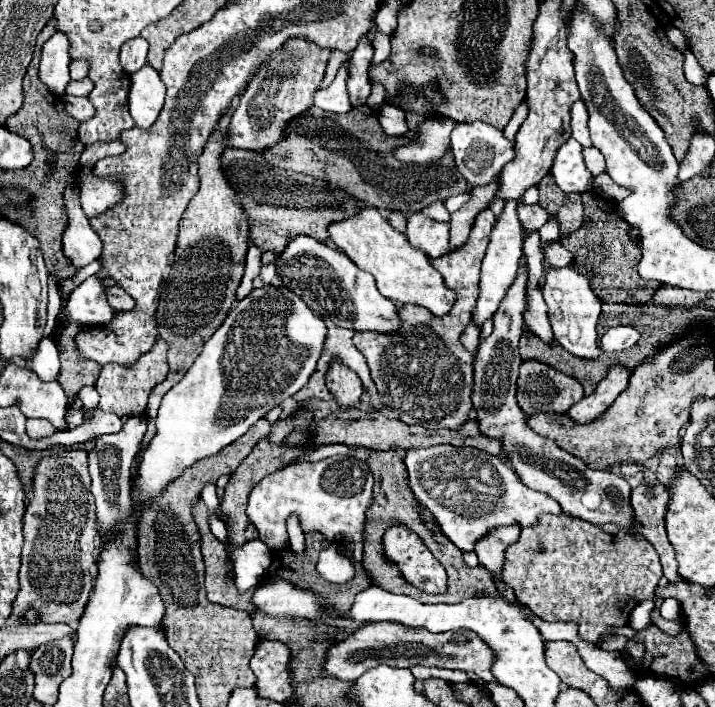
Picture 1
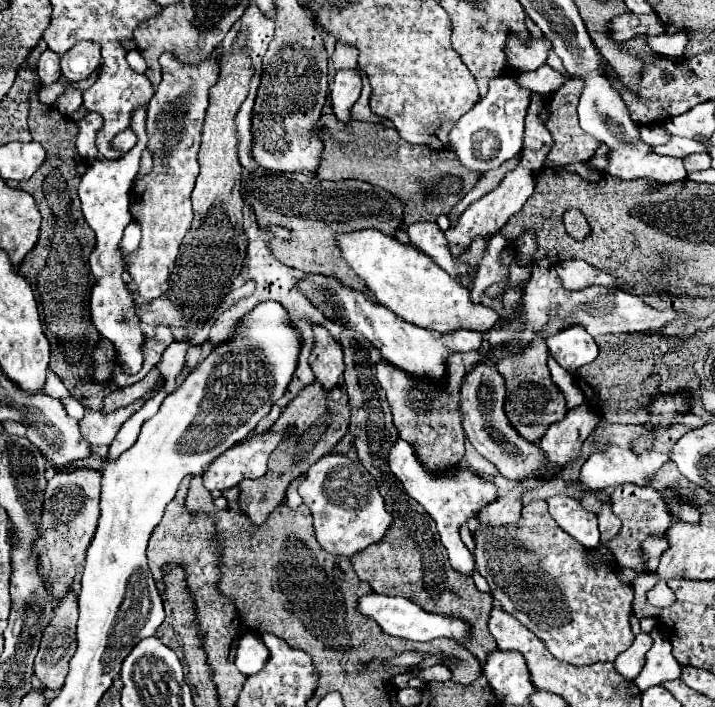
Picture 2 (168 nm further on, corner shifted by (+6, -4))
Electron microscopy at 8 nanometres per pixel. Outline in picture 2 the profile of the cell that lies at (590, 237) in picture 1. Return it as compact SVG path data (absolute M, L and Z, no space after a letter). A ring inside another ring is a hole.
M569 209L563 217L567 233L575 239L575 241L583 241L591 229L591 225L587 225L587 219L579 213L579 209Z

